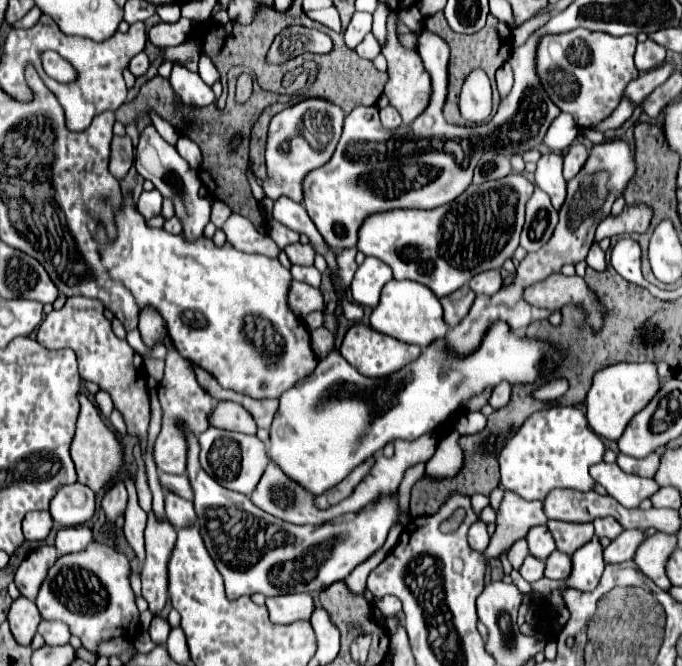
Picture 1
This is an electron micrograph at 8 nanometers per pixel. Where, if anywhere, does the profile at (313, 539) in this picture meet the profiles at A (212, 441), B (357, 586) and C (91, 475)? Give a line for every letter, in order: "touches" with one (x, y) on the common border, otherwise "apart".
A: touches (210, 475)
B: touches (377, 550)
C: apart

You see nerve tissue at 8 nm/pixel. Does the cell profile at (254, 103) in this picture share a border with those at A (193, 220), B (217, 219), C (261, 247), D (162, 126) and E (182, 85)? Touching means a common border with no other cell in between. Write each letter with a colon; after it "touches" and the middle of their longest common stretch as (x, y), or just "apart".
A: touches (199, 178)
B: touches (225, 203)
C: touches (242, 215)
D: touches (166, 121)
E: touches (182, 101)

